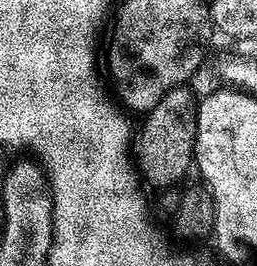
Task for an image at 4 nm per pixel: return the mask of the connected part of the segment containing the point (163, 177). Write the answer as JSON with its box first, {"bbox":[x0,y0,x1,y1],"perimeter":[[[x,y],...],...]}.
{"bbox":[133,84,197,186],"perimeter":[[[184,84],[165,91],[161,100],[152,110],[148,110],[142,119],[143,131],[138,131],[133,154],[137,159],[138,169],[148,183],[155,186],[171,186],[174,182],[182,183],[187,169],[192,169],[195,156],[195,133],[197,132],[197,97]]]}

